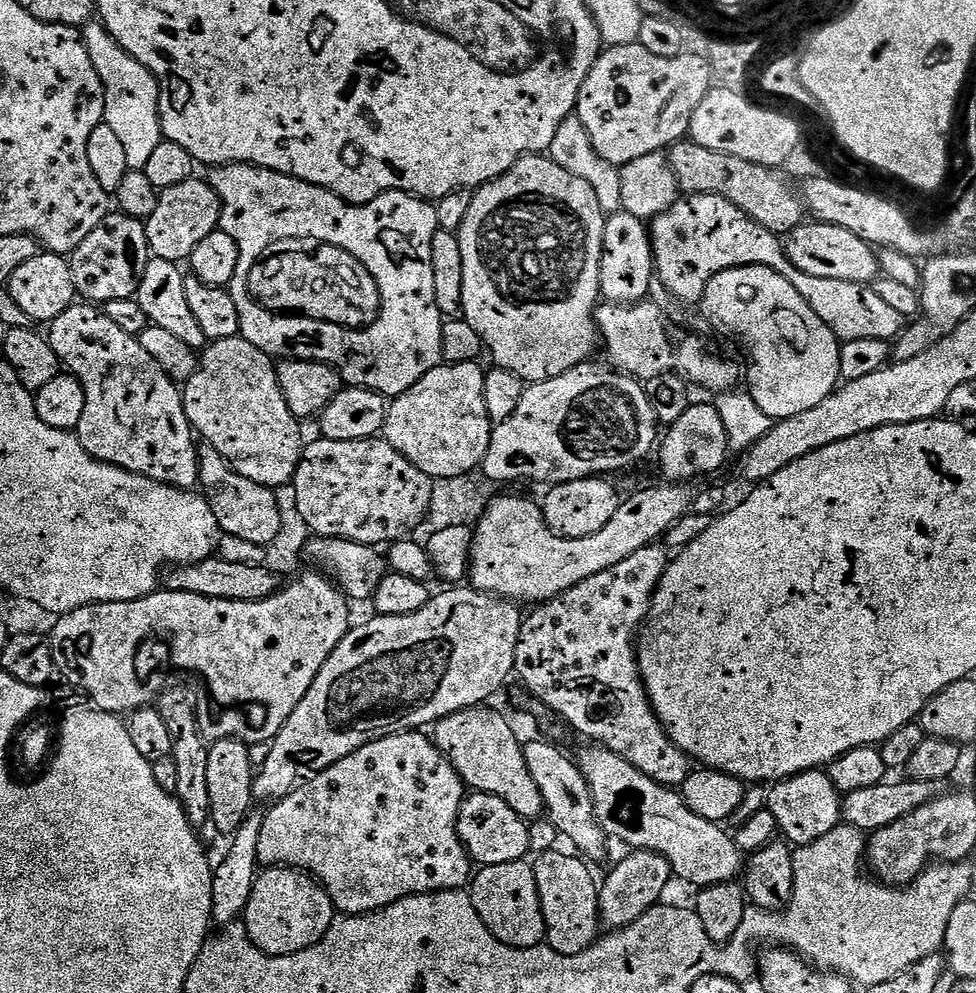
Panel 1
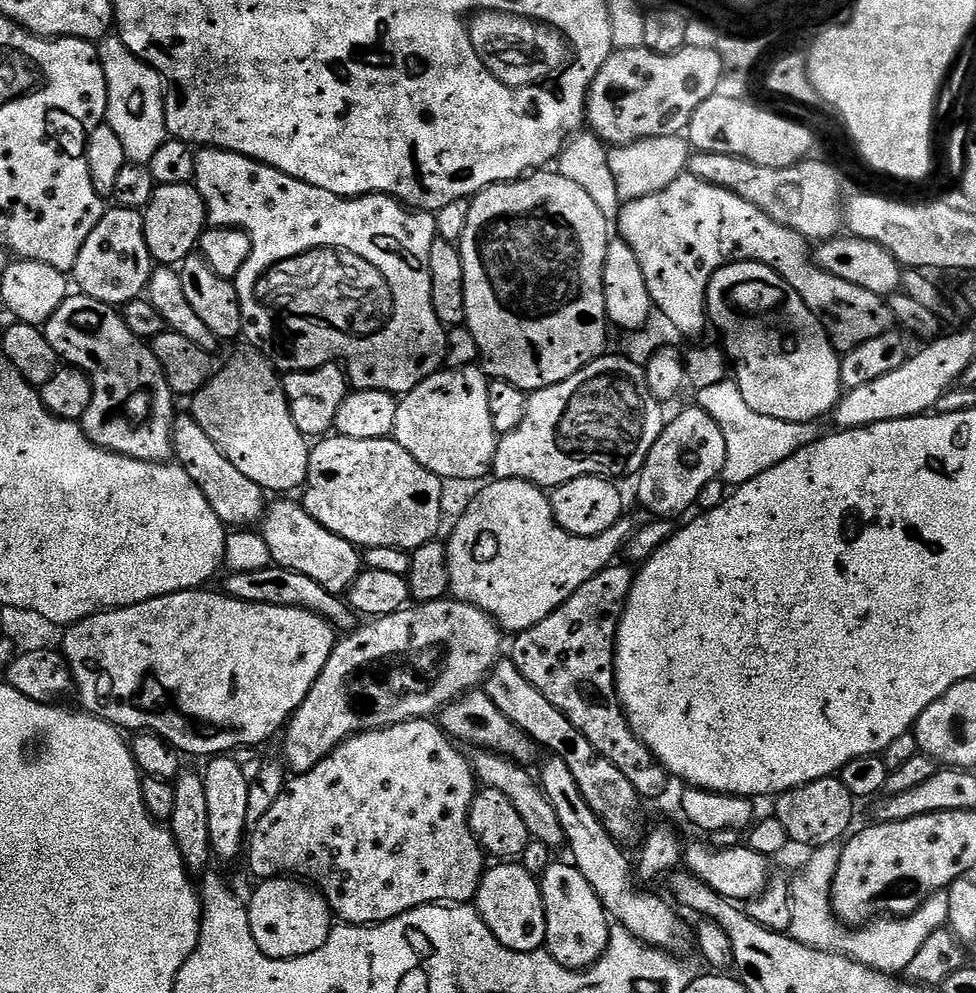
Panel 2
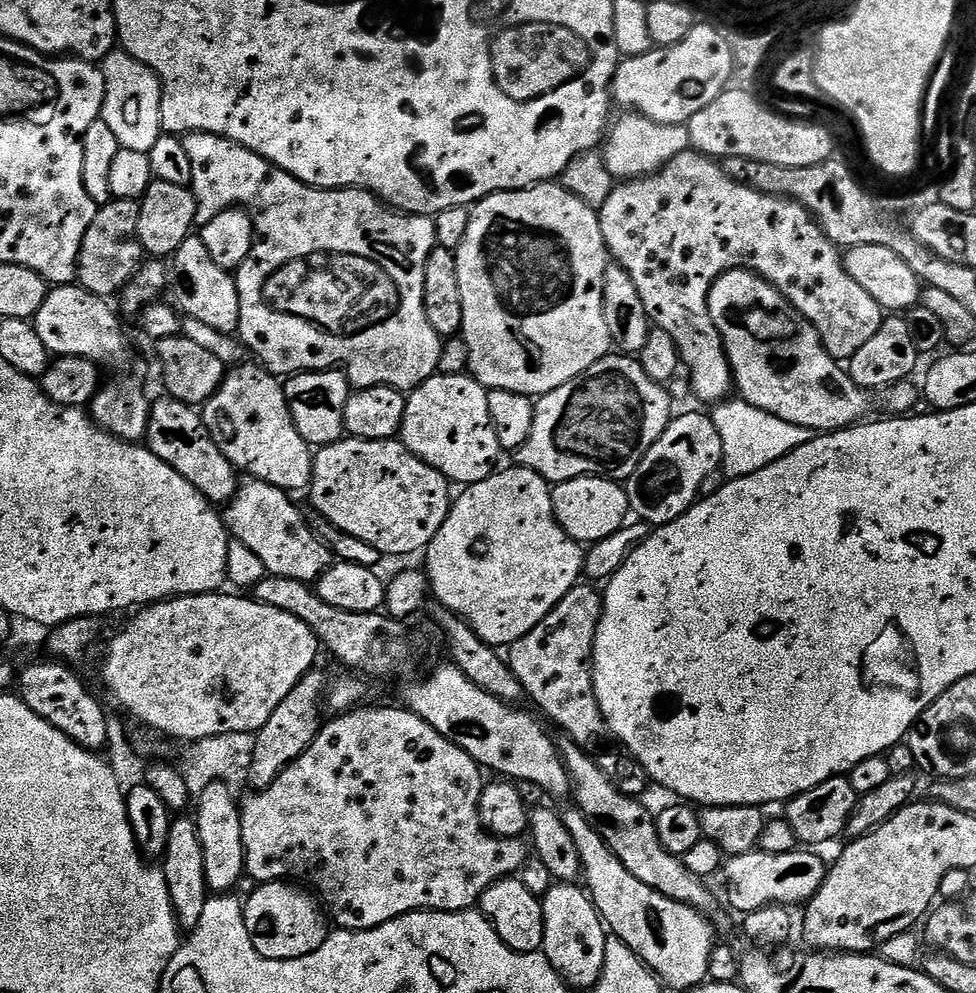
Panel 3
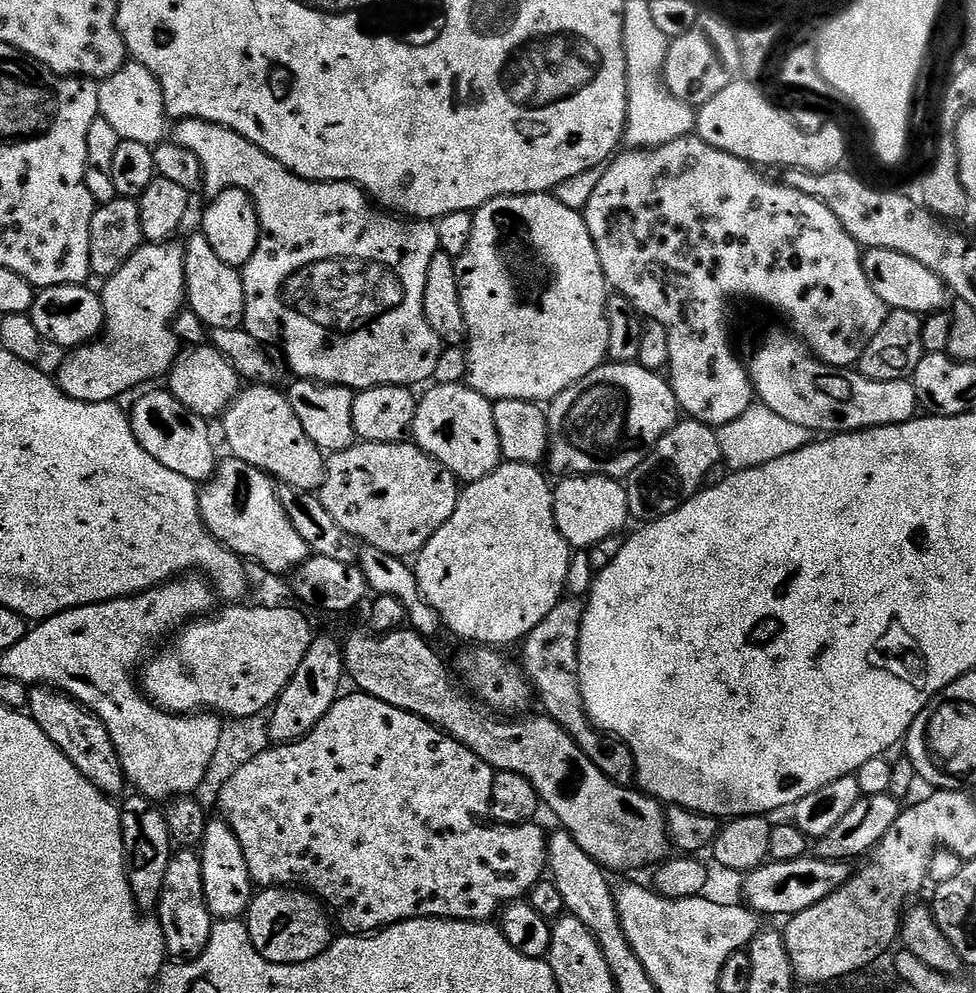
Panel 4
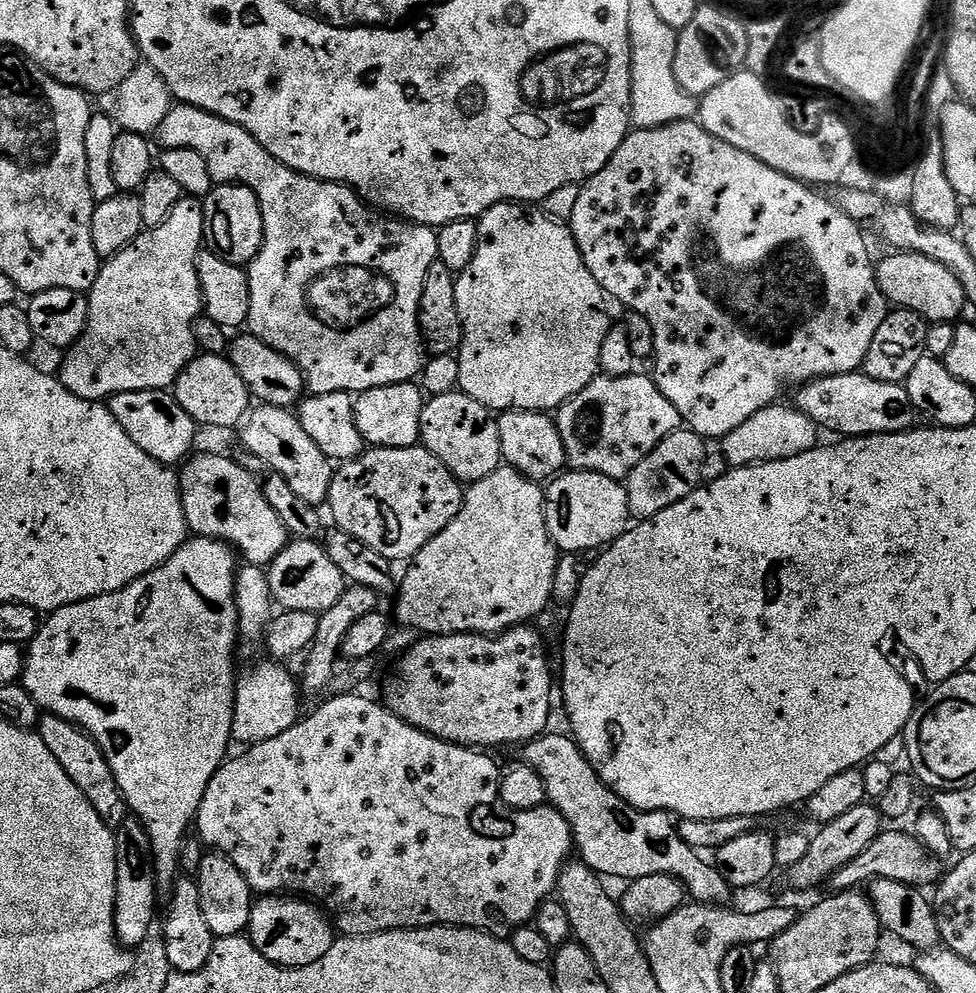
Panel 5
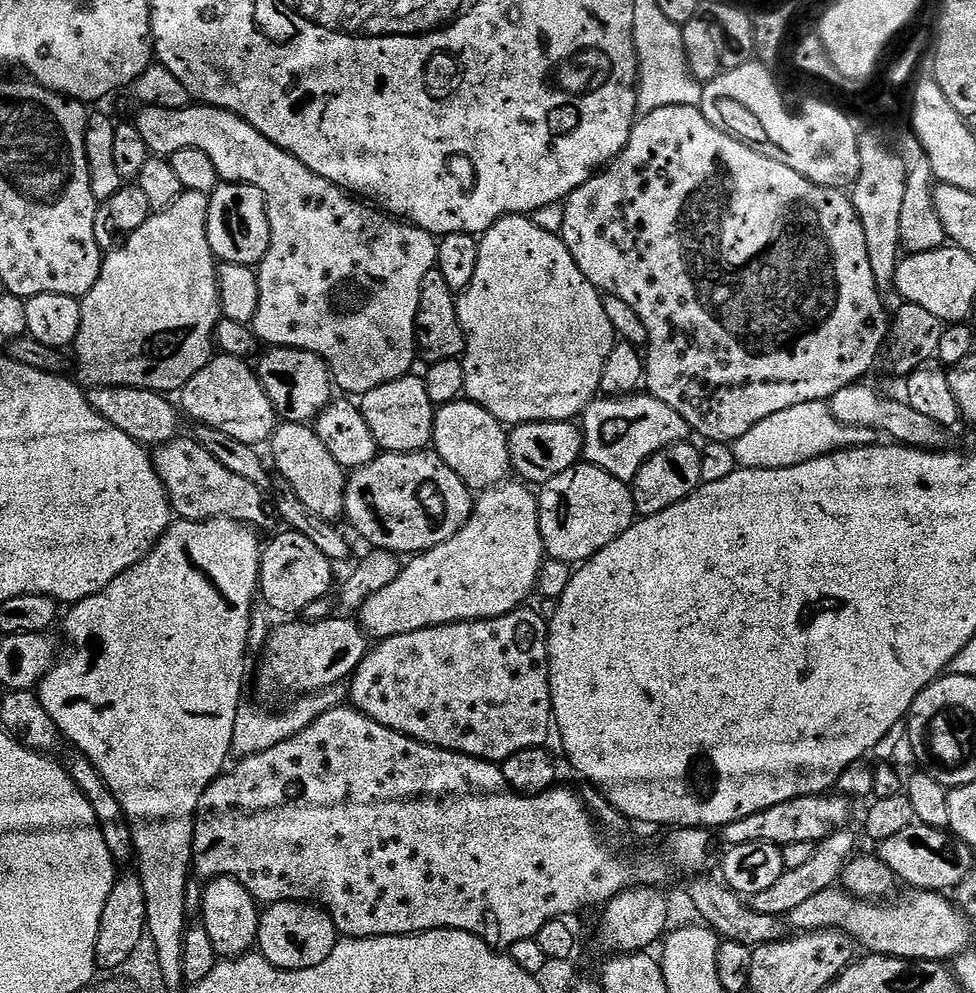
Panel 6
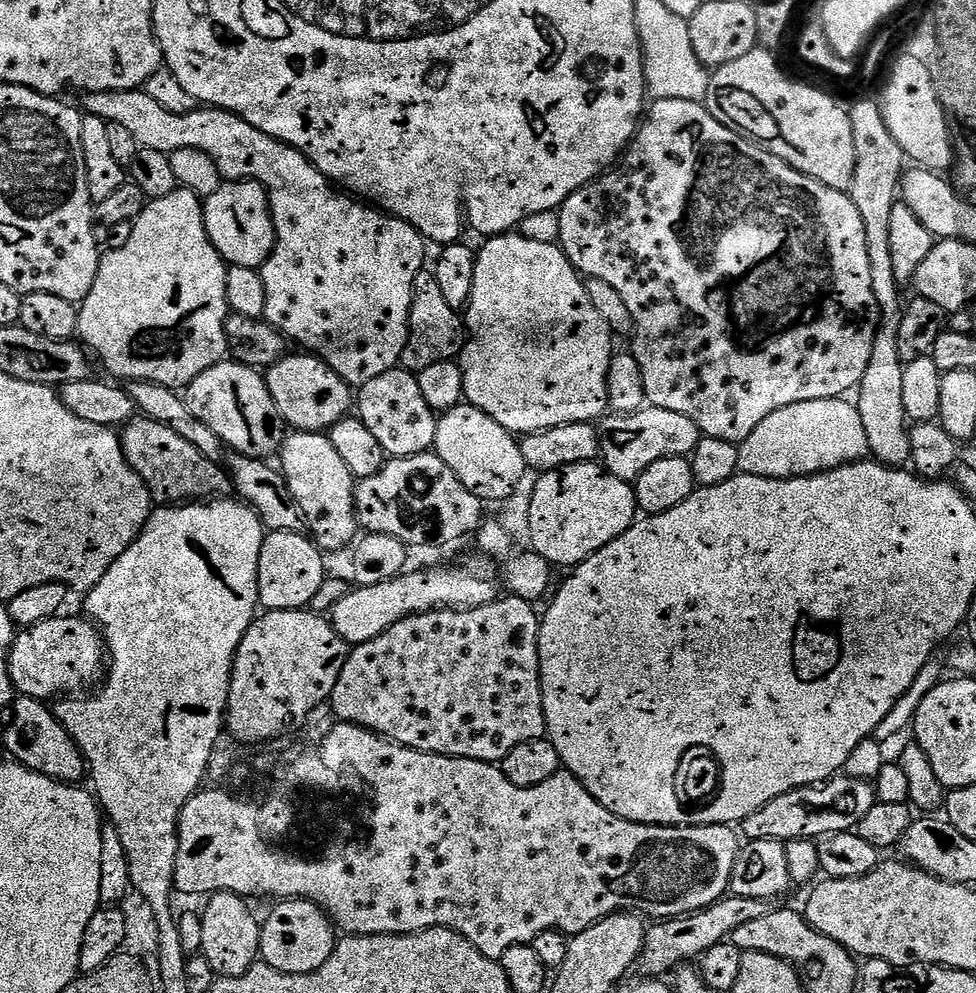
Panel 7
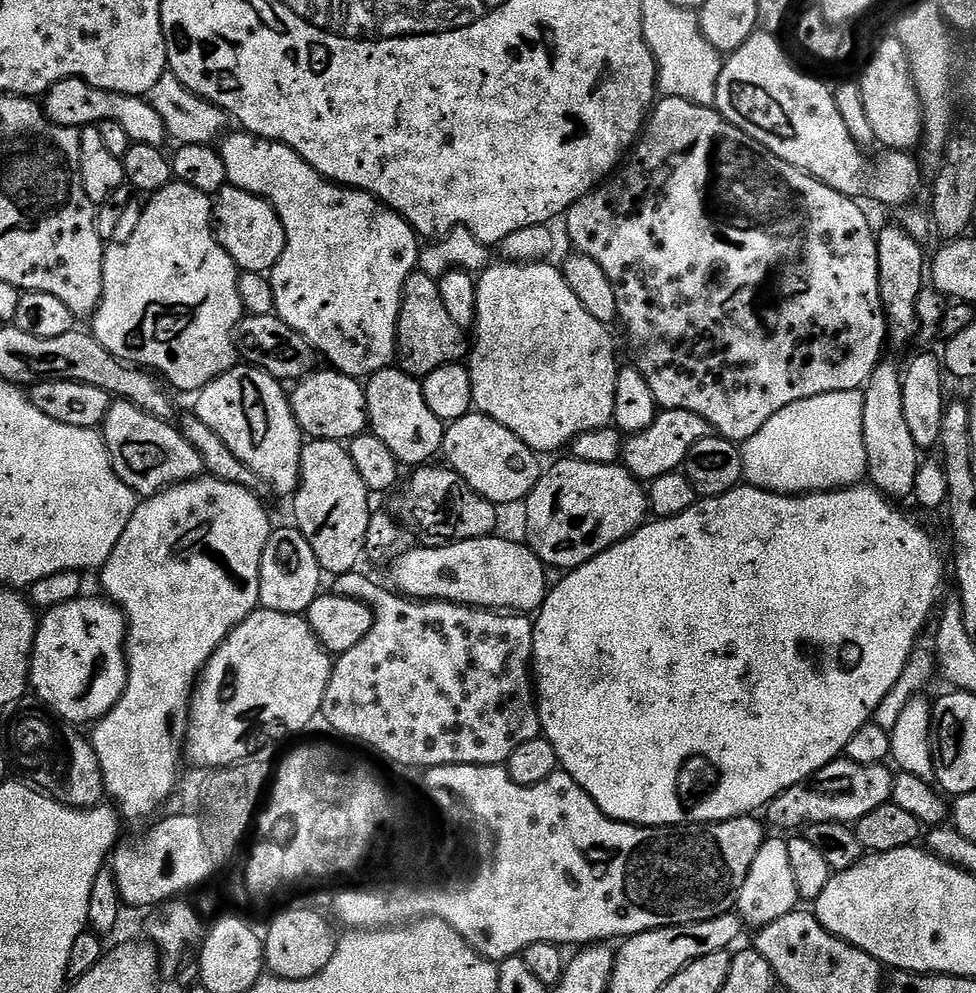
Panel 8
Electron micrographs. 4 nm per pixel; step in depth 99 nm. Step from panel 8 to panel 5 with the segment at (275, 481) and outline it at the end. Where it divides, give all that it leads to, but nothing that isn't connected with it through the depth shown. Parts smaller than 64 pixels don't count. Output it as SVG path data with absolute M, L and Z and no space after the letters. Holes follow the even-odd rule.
M224 354L197 355L176 379L174 395L182 410L186 410L186 414L203 427L205 424L208 428L235 429L250 411L250 393L246 382L242 382L242 374L234 370L231 360Z

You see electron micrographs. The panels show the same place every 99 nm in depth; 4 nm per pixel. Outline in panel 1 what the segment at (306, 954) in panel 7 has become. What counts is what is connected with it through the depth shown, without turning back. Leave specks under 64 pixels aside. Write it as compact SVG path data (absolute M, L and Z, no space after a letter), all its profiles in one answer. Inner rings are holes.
M264 868L254 882L250 902L244 911L242 922L256 947L261 948L267 956L289 956L314 947L330 930L334 919L332 900L323 884L317 882L309 873L294 868Z

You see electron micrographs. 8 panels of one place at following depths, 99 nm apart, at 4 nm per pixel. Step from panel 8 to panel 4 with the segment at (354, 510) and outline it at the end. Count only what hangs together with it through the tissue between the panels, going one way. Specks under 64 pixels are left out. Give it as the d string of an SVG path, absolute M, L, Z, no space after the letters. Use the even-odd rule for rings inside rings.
M259 382L241 387L236 396L222 413L224 440L235 459L261 468L280 484L289 484L298 490L316 492L324 484L326 467L325 453L310 442L298 414L290 410L290 402L283 391L276 386Z

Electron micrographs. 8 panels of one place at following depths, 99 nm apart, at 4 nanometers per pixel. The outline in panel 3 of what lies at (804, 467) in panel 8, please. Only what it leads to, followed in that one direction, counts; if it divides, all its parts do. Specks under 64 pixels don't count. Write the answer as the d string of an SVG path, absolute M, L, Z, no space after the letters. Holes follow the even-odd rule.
M729 398L715 405L710 415L718 430L718 438L722 438L722 471L725 477L733 480L754 474L770 466L770 462L778 462L778 458L786 458L786 454L798 450L798 446L806 446L806 442L810 442L814 435L806 426L786 422L741 398Z

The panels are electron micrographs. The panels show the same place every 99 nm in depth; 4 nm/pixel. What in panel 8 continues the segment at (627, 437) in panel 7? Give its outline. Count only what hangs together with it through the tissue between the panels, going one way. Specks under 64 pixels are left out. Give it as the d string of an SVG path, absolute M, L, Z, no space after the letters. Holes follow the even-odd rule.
M670 408L661 411L652 425L641 432L631 433L625 439L622 453L623 467L641 482L657 480L662 474L677 471L683 465L690 446L702 442L709 434L707 422L690 410Z

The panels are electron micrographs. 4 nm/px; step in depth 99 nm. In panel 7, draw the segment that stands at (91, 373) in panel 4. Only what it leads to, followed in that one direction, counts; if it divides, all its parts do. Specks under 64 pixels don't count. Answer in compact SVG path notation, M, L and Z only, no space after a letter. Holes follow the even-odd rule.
M177 186L173 192L166 194L166 198L148 200L143 210L140 211L140 217L131 221L131 228L132 233L129 234L128 241L121 248L116 248L113 252L105 251L101 255L98 278L94 278L94 286L90 290L90 294L78 308L80 314L79 339L89 353L95 354L97 352L100 355L101 362L108 367L109 374L107 373L107 375L117 381L145 380L161 384L167 388L187 389L188 384L194 382L194 378L198 378L198 374L210 370L210 366L225 363L226 357L229 355L228 339L224 333L224 327L230 315L230 309L226 302L226 274L229 265L221 258L216 247L210 242L204 221L204 205L201 197L195 196L193 192L185 188Z

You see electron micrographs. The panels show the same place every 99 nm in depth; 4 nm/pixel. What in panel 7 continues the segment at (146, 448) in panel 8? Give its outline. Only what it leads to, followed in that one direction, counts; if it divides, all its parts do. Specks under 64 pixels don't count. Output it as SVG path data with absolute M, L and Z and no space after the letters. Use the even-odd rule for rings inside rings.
M133 418L123 425L119 437L130 466L142 478L142 482L146 482L152 499L157 505L183 506L189 502L204 502L209 498L220 498L233 491L229 473L221 465L210 462L206 454L198 451L198 446L190 446L190 442L182 438L182 434L174 434L170 426L147 418Z

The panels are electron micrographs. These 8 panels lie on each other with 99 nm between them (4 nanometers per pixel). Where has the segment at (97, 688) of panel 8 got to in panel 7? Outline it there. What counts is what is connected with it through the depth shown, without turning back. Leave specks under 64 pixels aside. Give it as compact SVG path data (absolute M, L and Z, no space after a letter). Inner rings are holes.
M61 614L43 620L38 622L38 626L17 631L16 638L12 642L12 653L8 655L8 673L12 679L13 689L19 695L32 696L41 702L51 701L51 696L68 698L73 694L87 693L95 689L106 676L106 645L103 635L87 618L79 620L76 616Z

